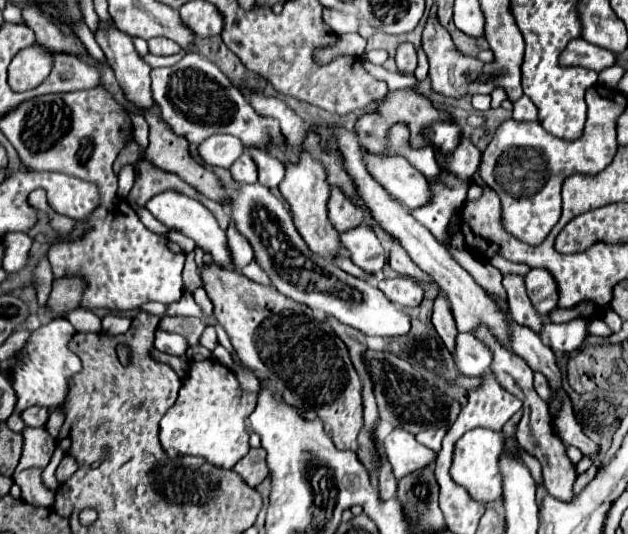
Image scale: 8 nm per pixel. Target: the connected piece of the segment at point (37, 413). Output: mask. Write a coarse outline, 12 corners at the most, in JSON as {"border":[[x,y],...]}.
{"border":[[39,405],[21,411],[27,427],[43,427],[49,409]]}

